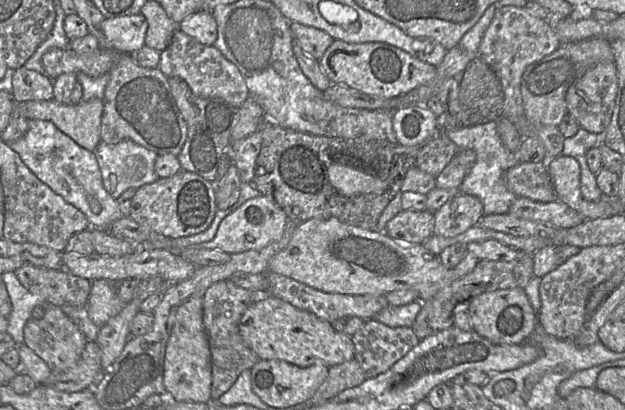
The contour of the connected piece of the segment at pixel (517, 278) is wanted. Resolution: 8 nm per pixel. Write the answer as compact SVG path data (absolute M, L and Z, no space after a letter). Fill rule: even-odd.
M525 252L511 261L479 260L471 272L453 281L432 299L423 303L422 309L411 326L414 333L422 340L453 326L453 311L456 305L468 302L480 294L500 289L524 288L533 277L533 265L533 254Z

